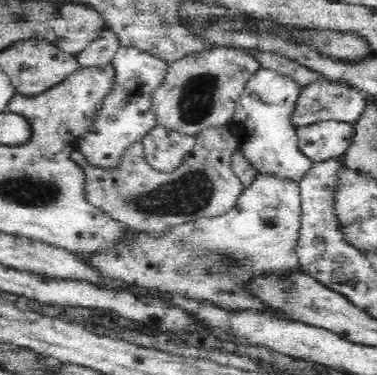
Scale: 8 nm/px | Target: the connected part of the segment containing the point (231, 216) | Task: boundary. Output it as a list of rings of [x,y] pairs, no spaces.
[[[257,174],[252,185],[243,189],[238,202],[239,203],[236,206],[232,207],[231,211],[226,211],[223,215],[193,219],[193,221],[187,223],[171,226],[162,234],[148,234],[148,232],[125,229],[125,235],[121,238],[121,241],[117,242],[113,247],[102,249],[102,251],[94,251],[94,253],[83,253],[82,251],[82,253],[76,253],[76,256],[79,257],[79,259],[82,259],[85,263],[88,263],[95,271],[98,271],[99,275],[102,275],[107,279],[112,279],[116,283],[122,282],[126,285],[138,286],[138,288],[142,288],[144,290],[156,290],[156,292],[160,292],[160,294],[164,294],[164,296],[178,294],[180,296],[196,300],[196,302],[210,302],[228,312],[254,310],[256,312],[270,312],[270,314],[274,314],[274,316],[281,317],[279,311],[277,311],[275,307],[264,303],[259,297],[256,297],[249,290],[249,285],[254,280],[266,279],[266,277],[270,277],[270,275],[277,275],[279,279],[290,280],[294,273],[298,273],[298,271],[300,271],[299,258],[297,257],[297,244],[299,241],[302,217],[299,184],[290,179]]]

